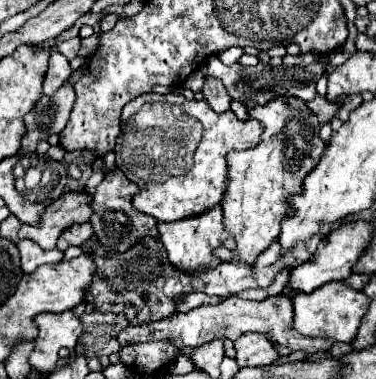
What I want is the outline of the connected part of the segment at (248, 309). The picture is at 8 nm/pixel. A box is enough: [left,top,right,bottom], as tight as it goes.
[121,295,335,353]

